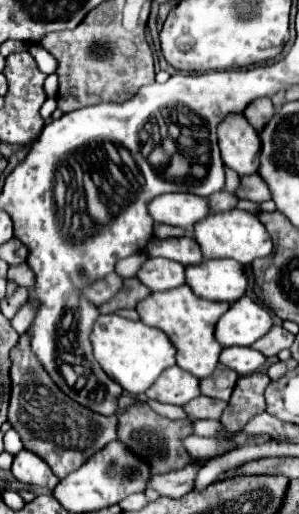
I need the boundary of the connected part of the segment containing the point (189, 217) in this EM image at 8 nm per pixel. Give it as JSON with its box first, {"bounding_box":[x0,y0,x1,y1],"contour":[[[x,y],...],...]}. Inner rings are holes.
{"bounding_box":[149,193,209,235],"contour":[[[169,193],[149,203],[149,213],[157,223],[181,227],[193,235],[195,225],[209,215],[209,201],[191,193]]]}

